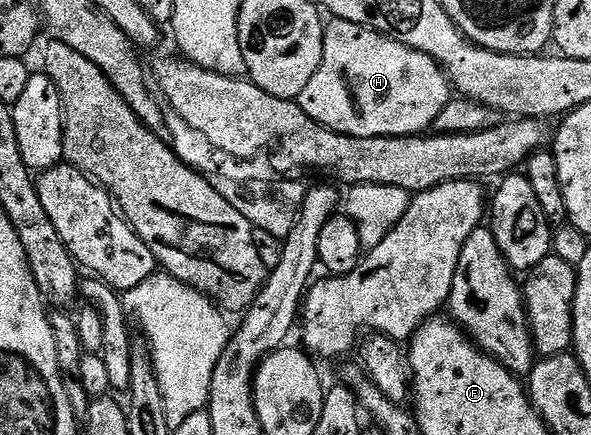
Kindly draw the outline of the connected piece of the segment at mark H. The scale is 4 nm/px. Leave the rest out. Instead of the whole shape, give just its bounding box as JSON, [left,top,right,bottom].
[299,18,451,137]

